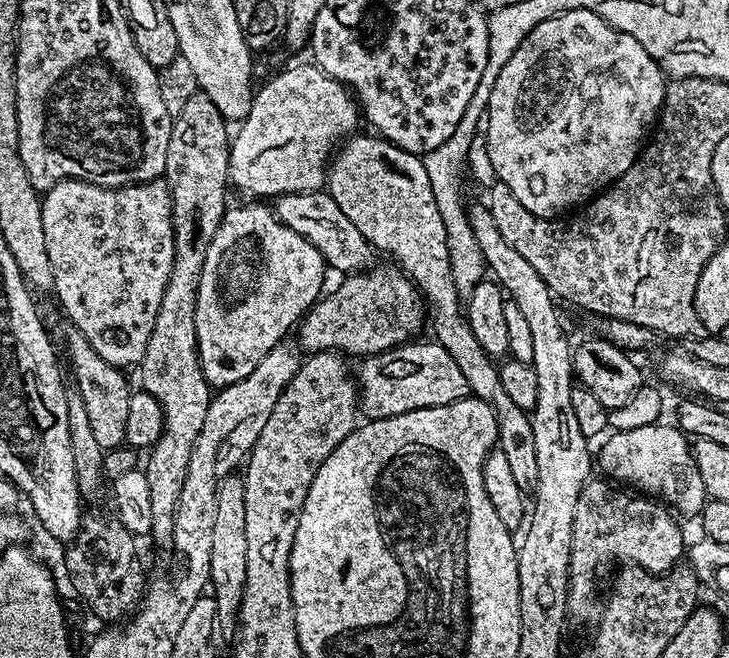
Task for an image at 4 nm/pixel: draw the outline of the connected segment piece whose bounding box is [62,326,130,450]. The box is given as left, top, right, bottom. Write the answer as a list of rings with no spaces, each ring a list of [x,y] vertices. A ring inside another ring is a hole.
[[[71,326],[65,327],[64,332],[64,348],[62,344],[62,352],[68,355],[68,364],[72,367],[72,376],[76,379],[74,384],[75,391],[82,394],[82,402],[86,404],[86,415],[90,418],[90,426],[94,430],[94,439],[98,441],[98,446],[102,446],[105,450],[116,449],[125,443],[124,435],[126,434],[126,413],[130,410],[130,387],[128,388],[128,380],[123,371],[114,367],[110,362],[106,362],[106,358],[102,358],[102,354],[98,354],[98,350],[94,350],[94,346],[90,346],[90,342],[86,342],[86,338],[77,328]]]

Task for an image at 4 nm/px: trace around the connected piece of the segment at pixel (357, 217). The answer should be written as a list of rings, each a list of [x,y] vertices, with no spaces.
[[[353,134],[337,147],[329,165],[326,190],[338,202],[342,214],[362,230],[377,253],[393,256],[401,272],[418,289],[427,311],[435,343],[440,344],[458,362],[468,383],[469,393],[492,407],[498,422],[496,443],[506,454],[514,478],[522,490],[535,489],[538,482],[538,453],[534,447],[532,417],[514,402],[502,386],[500,369],[493,357],[478,346],[474,330],[462,311],[458,290],[451,276],[450,250],[447,249],[446,229],[434,202],[429,175],[421,157],[394,146],[379,135]]]

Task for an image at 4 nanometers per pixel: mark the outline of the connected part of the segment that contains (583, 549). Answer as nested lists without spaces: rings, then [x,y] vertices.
[[[604,478],[589,480],[574,514],[568,575],[568,611],[573,621],[597,615],[596,572],[610,567],[615,560],[628,560],[624,562],[647,572],[663,574],[677,567],[686,552],[681,521],[665,505],[655,498],[611,486],[616,487]]]

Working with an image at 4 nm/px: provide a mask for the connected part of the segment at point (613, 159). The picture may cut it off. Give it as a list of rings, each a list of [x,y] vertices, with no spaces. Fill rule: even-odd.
[[[566,10],[566,14],[538,22],[538,26],[534,26],[534,30],[522,38],[522,46],[514,50],[510,62],[502,66],[498,82],[494,82],[494,90],[490,90],[486,109],[486,135],[497,181],[510,186],[510,194],[514,194],[514,198],[518,198],[518,202],[522,202],[522,206],[526,206],[526,210],[535,216],[556,218],[563,213],[560,212],[563,208],[579,209],[597,194],[611,188],[618,178],[622,178],[622,174],[626,174],[626,170],[630,170],[630,166],[634,166],[657,123],[660,108],[664,105],[665,87],[666,73],[660,69],[658,62],[654,62],[654,58],[650,58],[650,54],[646,54],[646,50],[642,50],[640,43],[630,38],[630,34],[610,26],[598,14],[590,10]]]

